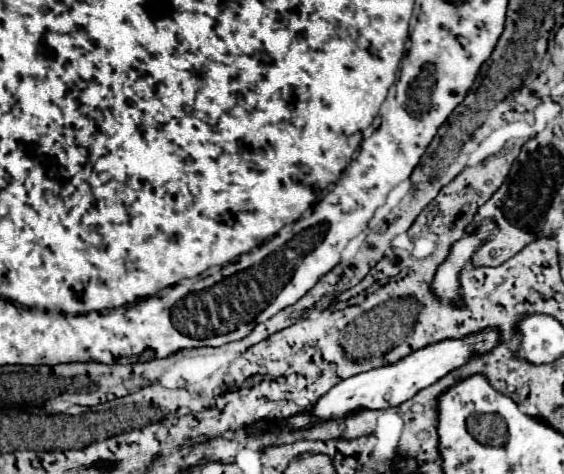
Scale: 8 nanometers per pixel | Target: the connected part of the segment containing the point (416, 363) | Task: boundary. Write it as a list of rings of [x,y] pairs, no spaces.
[[[484,330],[480,334],[472,334],[466,336],[462,340],[442,340],[438,344],[426,346],[422,350],[412,352],[410,356],[402,358],[396,364],[384,366],[384,368],[376,368],[352,378],[346,378],[344,382],[336,384],[332,390],[328,390],[316,404],[312,404],[310,410],[306,412],[298,412],[292,414],[284,420],[280,420],[278,424],[272,420],[258,420],[254,424],[248,424],[246,430],[250,436],[260,436],[272,430],[310,430],[312,426],[318,426],[322,422],[328,422],[330,418],[348,418],[350,414],[356,414],[358,410],[386,410],[386,408],[396,408],[402,402],[410,400],[418,390],[434,384],[438,378],[446,376],[448,372],[452,372],[454,368],[466,364],[472,354],[484,354],[490,348],[494,348],[498,344],[498,332],[496,330]]]

